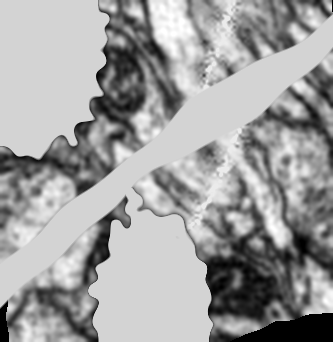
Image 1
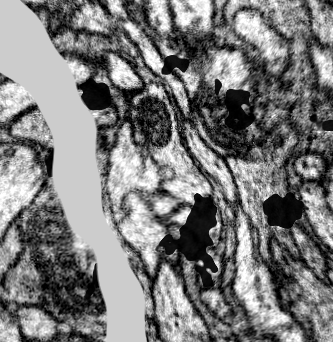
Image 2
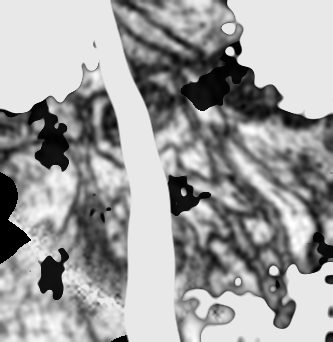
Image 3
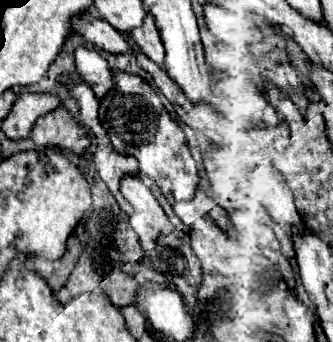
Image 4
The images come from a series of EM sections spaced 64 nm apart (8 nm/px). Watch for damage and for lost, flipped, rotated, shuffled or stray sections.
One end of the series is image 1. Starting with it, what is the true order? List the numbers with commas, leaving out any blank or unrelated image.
1, 4, 2, 3

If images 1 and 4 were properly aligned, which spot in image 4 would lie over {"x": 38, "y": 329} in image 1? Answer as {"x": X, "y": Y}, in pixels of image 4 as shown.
{"x": 22, "y": 303}

